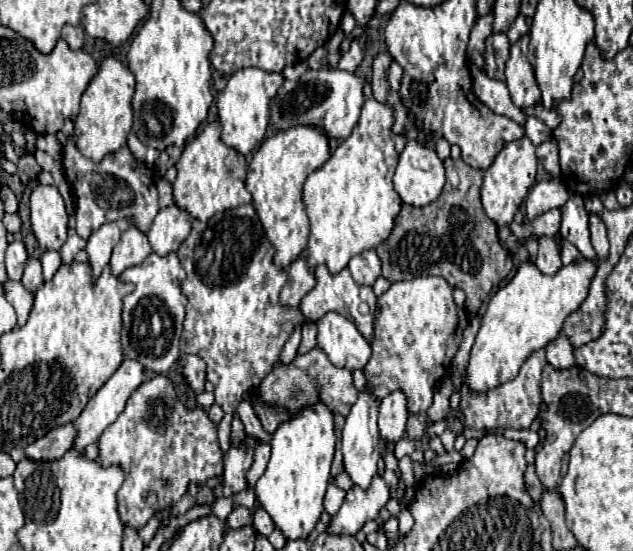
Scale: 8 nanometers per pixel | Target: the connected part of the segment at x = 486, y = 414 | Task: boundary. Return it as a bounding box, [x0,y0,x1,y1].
[459,349,545,429]

